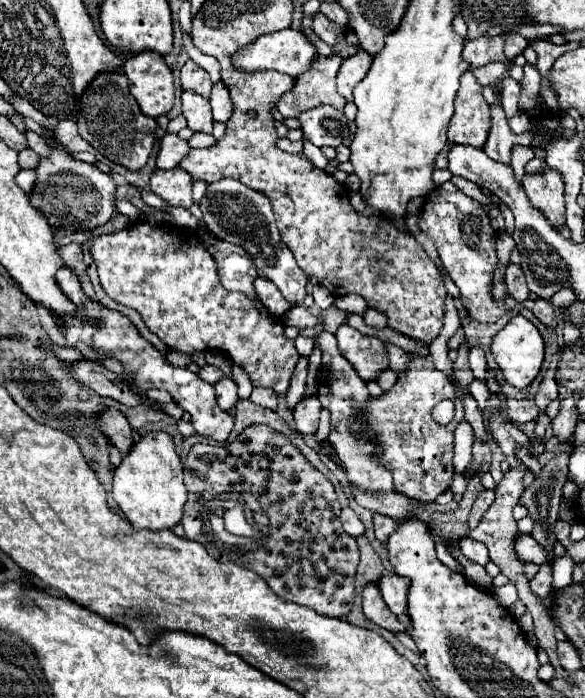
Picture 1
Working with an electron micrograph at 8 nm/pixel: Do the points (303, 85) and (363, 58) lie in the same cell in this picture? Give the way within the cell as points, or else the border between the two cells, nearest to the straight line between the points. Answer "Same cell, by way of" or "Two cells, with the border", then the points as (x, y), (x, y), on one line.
Two cells, with the border (343, 59), (343, 62), (341, 63), (337, 75), (337, 91), (340, 93), (341, 97), (345, 98), (346, 102)

